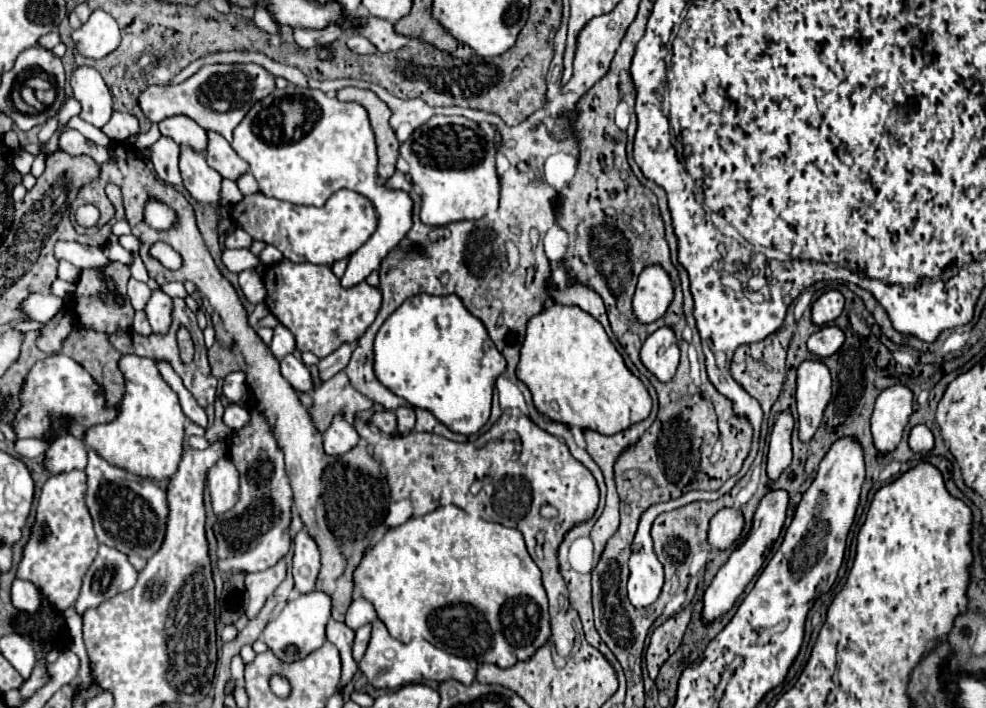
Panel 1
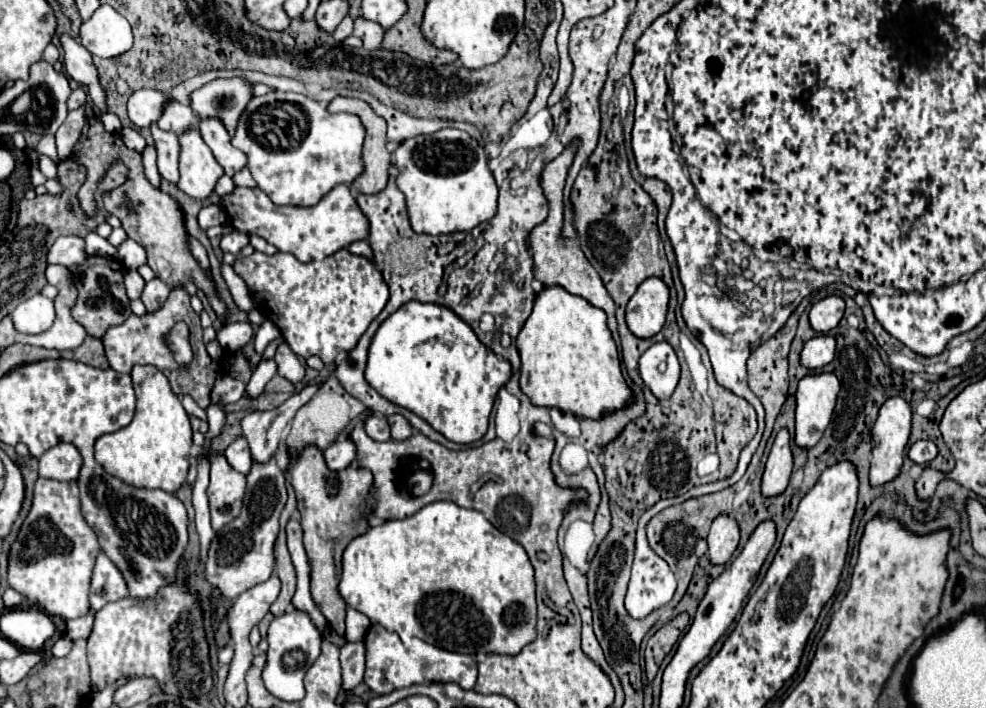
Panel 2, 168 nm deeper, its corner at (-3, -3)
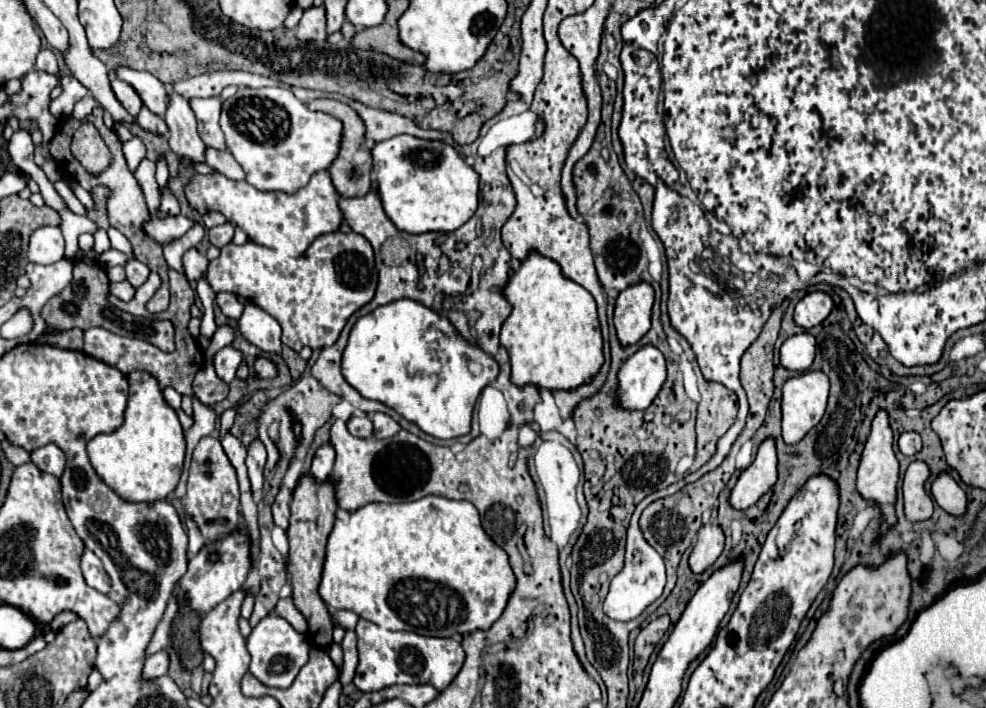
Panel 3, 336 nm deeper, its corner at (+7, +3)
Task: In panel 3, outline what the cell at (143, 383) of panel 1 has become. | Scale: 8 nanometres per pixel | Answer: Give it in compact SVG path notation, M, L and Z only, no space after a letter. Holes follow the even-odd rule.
M146 371L128 375L130 395L124 423L112 433L88 441L88 457L96 473L126 501L158 501L176 489L184 463L184 433L176 411L164 401L158 381Z

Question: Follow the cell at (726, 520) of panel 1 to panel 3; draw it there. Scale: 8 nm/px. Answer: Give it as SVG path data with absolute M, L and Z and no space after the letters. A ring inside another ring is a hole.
M710 523L704 525L698 531L698 539L696 539L696 547L692 549L690 555L690 569L694 573L704 571L706 567L710 567L722 553L724 549L724 531L718 523Z

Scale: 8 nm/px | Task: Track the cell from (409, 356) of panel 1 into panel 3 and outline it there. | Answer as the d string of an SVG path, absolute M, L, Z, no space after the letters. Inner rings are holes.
M398 299L360 317L342 355L344 379L362 397L392 407L438 439L470 433L478 395L498 377L498 371L500 365L492 355L462 339L444 315L412 299Z

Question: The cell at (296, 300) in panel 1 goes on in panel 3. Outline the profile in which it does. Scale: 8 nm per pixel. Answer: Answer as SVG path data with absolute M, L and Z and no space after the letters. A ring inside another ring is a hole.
M336 231L336 233L320 235L308 247L308 251L296 259L280 257L280 253L276 253L274 249L258 245L254 241L248 241L242 247L228 243L226 247L222 247L220 257L210 261L206 279L216 293L228 291L228 293L240 295L252 301L254 305L258 305L260 309L264 309L266 313L270 313L282 327L282 343L294 351L300 351L302 347L324 349L338 341L350 315L356 313L362 305L366 305L374 297L376 283L378 283L378 271L374 267L372 247L362 235Z

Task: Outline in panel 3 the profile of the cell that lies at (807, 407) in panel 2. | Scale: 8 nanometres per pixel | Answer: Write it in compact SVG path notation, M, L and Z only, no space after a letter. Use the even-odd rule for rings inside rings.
M806 371L788 379L782 387L782 437L786 443L798 443L804 435L818 425L824 415L826 399L828 399L830 381L828 375L822 371Z

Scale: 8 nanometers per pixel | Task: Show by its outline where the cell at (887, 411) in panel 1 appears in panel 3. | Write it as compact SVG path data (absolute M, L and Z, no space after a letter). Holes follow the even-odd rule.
M878 409L874 421L872 421L872 431L866 439L864 445L864 453L860 459L860 467L858 467L858 491L862 497L872 499L874 503L880 505L884 521L882 521L882 529L890 527L896 523L896 515L894 515L894 501L896 501L896 485L898 485L898 459L894 455L894 433L888 421L888 411L886 409Z

